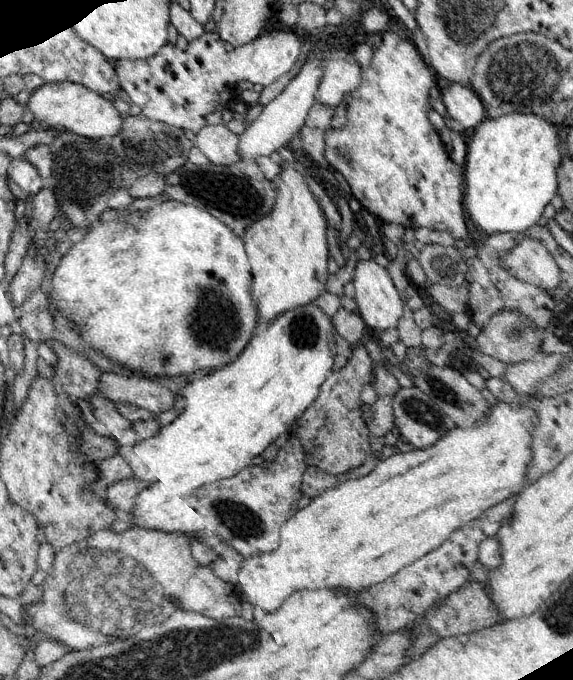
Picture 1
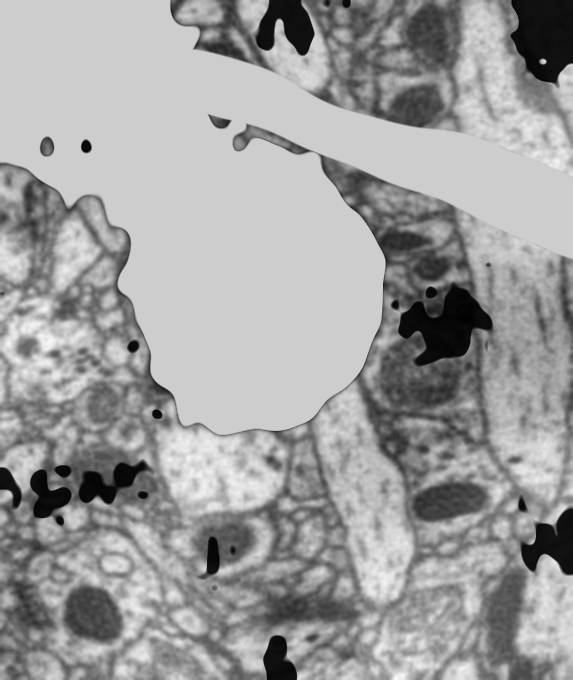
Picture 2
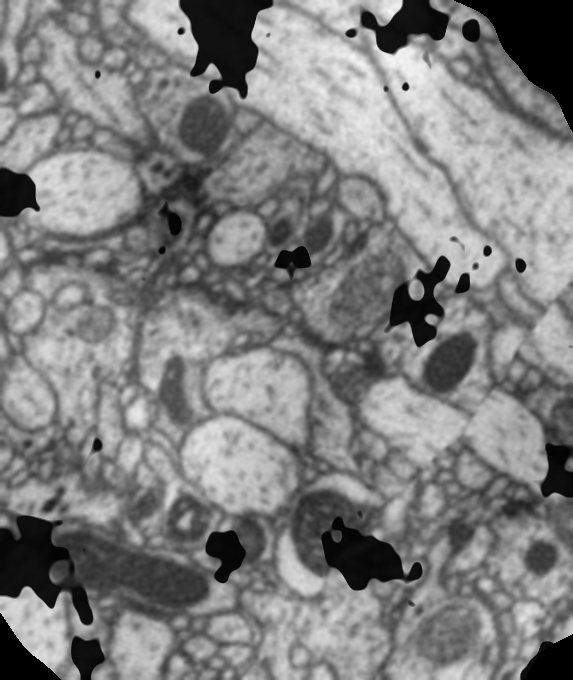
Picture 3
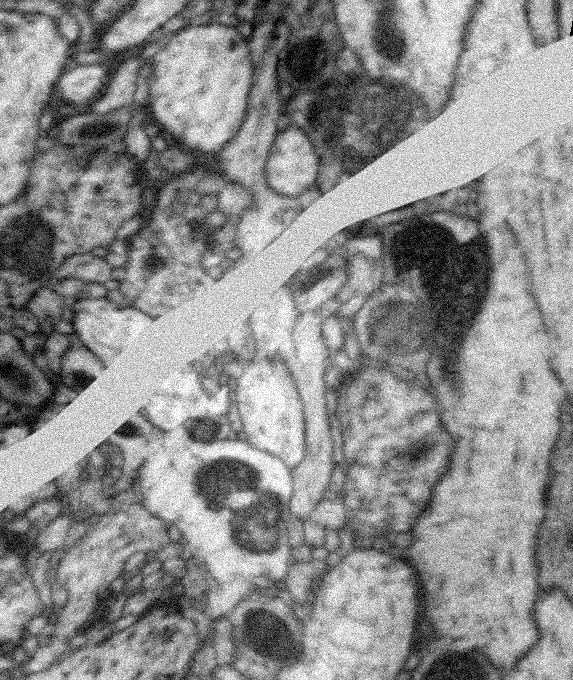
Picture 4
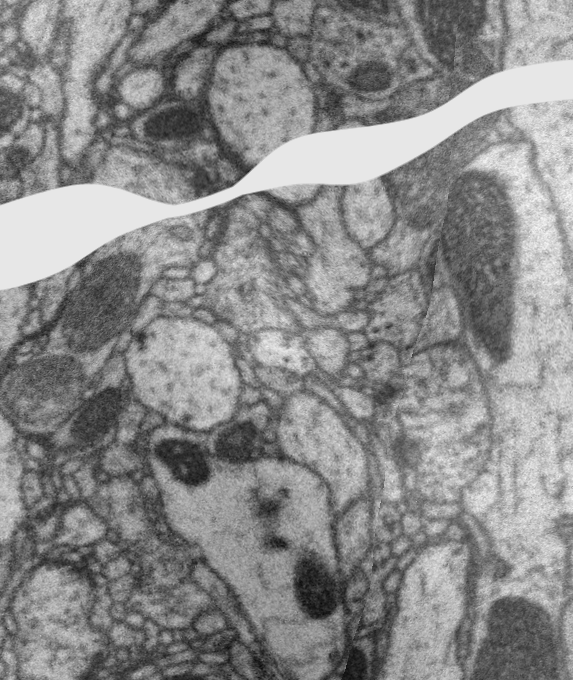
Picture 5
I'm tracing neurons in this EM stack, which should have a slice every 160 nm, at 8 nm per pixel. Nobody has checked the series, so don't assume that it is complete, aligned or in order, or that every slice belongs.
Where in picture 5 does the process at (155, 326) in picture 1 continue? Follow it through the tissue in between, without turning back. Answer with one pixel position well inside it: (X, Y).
(184, 365)

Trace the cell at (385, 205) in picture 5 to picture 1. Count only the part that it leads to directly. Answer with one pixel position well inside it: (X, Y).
(376, 296)

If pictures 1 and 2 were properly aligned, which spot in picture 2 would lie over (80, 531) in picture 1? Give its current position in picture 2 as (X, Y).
(369, 620)

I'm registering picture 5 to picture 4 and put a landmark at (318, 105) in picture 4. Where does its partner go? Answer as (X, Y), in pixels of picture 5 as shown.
(386, 116)

